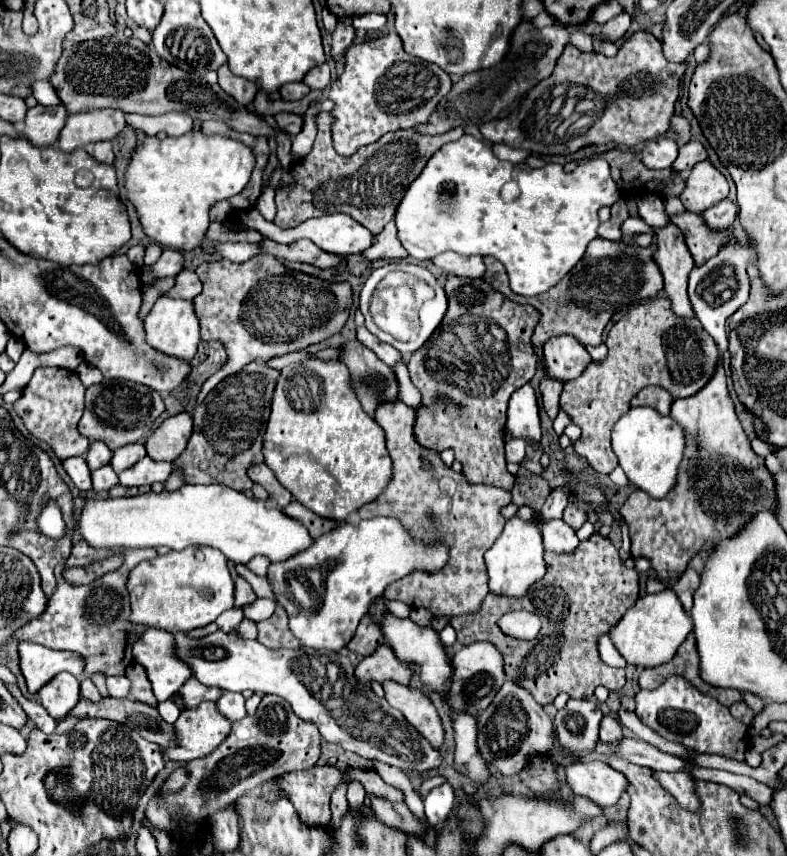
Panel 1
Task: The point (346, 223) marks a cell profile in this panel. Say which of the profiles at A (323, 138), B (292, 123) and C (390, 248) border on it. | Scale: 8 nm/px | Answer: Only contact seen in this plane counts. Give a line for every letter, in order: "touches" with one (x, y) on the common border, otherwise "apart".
A: touches (326, 214)
B: apart
C: touches (369, 245)

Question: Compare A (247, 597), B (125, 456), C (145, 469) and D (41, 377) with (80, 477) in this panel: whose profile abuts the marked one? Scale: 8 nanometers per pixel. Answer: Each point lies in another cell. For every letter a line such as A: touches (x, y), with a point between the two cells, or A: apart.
A: apart
B: apart
C: apart
D: touches (73, 456)

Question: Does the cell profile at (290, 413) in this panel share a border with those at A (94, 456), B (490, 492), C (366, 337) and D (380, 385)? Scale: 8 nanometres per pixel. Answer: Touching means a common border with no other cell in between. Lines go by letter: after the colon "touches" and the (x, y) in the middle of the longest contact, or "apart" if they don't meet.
A: apart
B: touches (391, 462)
C: apart
D: touches (354, 390)

